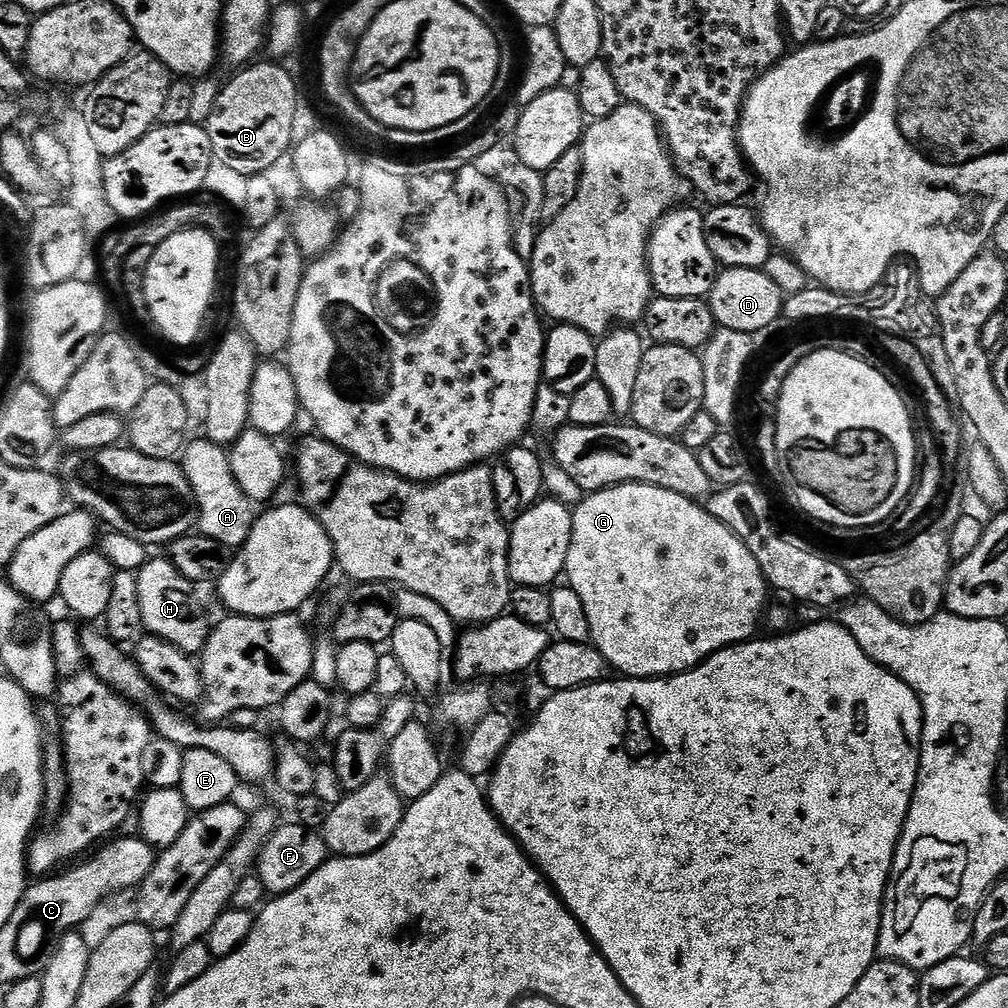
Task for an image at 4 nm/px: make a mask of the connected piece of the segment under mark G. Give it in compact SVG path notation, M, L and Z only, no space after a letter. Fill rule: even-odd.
M616 484L612 488L604 488L600 492L589 492L583 497L572 513L572 541L566 569L566 580L576 591L586 608L586 622L590 622L591 643L602 654L605 665L609 669L617 668L624 678L646 680L658 676L675 676L677 672L686 672L697 664L707 660L718 650L731 648L733 644L742 644L745 640L757 635L756 627L762 624L762 613L765 611L764 592L766 581L758 566L756 556L746 550L744 543L738 539L722 522L718 522L697 501L688 500L682 494L674 494L670 490L662 490L649 484ZM684 564L704 564L704 576L708 579L708 593L704 596L704 620L696 616L696 588L692 584L684 584Z

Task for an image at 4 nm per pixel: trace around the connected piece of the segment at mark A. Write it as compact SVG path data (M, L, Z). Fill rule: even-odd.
M205 438L189 439L182 453L184 477L190 482L192 499L196 501L198 532L206 538L214 538L230 550L238 550L250 538L254 523L254 505L242 494L234 470L230 470L229 449L216 445Z

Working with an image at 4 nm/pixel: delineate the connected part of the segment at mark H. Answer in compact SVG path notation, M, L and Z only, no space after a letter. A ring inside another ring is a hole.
M167 558L149 559L148 563L142 565L140 571L136 573L136 581L138 582L138 606L142 606L143 631L149 636L157 636L165 640L170 646L176 646L183 652L189 654L203 652L208 641L210 623L208 624L203 610L200 609L200 600L196 597L197 585L190 583L184 576L180 576L172 561Z

